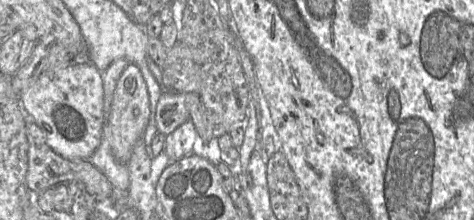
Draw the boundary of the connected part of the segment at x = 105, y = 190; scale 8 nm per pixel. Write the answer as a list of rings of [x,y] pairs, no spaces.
[[[27,117],[26,135],[29,143],[28,149],[28,171],[26,184],[28,188],[40,193],[60,183],[69,183],[78,180],[84,183],[89,194],[94,196],[98,202],[112,200],[114,188],[108,178],[95,167],[89,159],[68,159],[55,152],[47,143],[46,134],[41,127]]]

